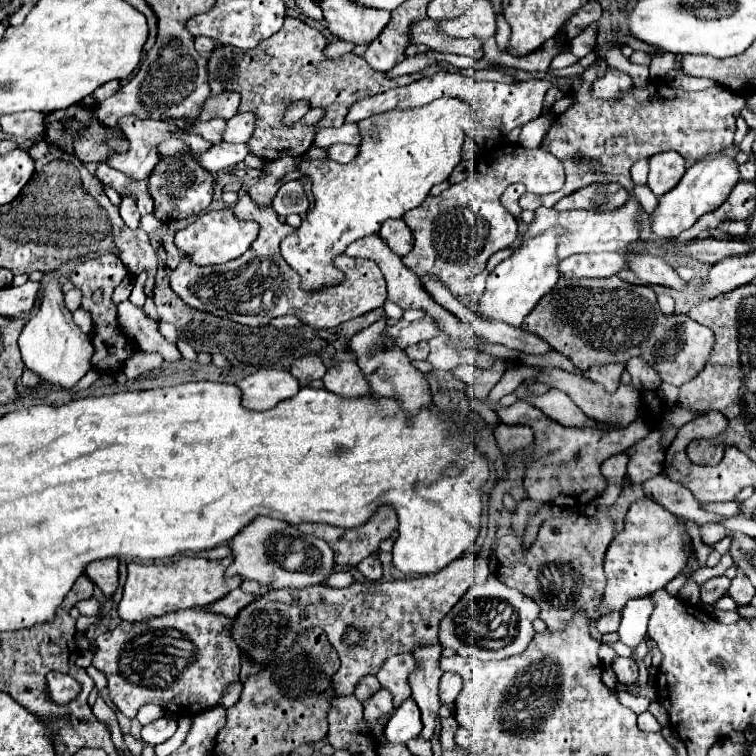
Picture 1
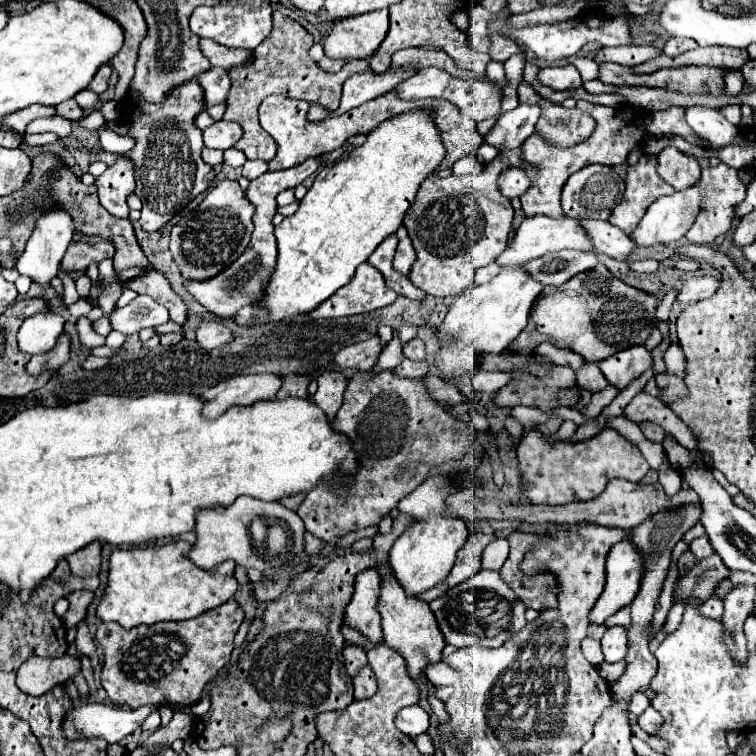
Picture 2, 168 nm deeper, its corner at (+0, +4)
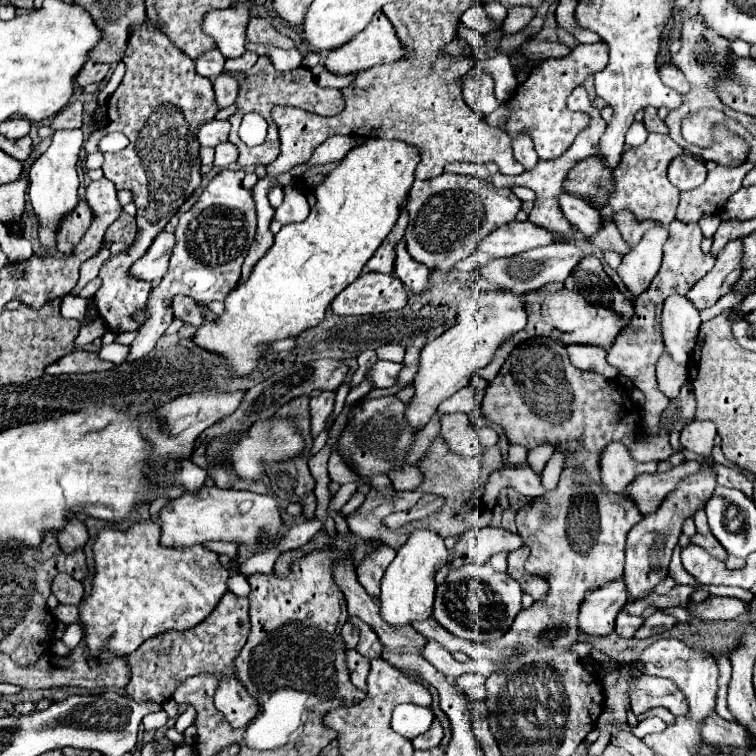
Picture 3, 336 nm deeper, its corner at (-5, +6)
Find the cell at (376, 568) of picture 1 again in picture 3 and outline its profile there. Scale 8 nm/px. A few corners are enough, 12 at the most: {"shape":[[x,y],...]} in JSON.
{"shape":[[358,616],[348,618],[360,632],[356,650],[366,658],[382,654],[376,632]]}

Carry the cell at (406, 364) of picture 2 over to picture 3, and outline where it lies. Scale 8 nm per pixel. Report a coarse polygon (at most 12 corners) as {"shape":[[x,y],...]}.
{"shape":[[378,360],[368,376],[376,388],[398,382],[402,366]]}

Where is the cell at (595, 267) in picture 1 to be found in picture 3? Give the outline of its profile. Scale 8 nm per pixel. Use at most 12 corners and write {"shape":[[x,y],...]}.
{"shape":[[574,242],[496,258],[482,276],[526,292],[566,280],[586,254]]}

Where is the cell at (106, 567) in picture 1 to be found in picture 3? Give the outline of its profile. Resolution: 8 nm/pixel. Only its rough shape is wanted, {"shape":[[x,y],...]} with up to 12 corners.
{"shape":[[72,520],[60,536],[60,548],[74,554],[88,542],[88,528],[82,520]]}

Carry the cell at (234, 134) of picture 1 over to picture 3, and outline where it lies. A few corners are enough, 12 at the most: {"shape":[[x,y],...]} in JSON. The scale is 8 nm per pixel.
{"shape":[[212,120],[200,128],[200,146],[228,142],[228,120]]}

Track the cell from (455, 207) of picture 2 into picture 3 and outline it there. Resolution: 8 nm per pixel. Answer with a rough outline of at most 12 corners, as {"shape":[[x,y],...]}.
{"shape":[[474,176],[416,180],[408,252],[450,272],[522,202]]}

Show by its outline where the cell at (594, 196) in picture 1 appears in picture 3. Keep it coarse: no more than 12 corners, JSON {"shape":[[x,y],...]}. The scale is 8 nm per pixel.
{"shape":[[588,158],[568,172],[564,190],[602,208],[614,192],[612,168]]}

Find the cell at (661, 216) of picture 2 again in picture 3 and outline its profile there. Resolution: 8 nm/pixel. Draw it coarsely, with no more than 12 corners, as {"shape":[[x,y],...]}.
{"shape":[[656,222],[622,258],[618,274],[642,294],[662,264],[666,226]]}

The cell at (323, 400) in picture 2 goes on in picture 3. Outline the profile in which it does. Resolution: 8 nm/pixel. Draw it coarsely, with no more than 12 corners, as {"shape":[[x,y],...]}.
{"shape":[[322,390],[310,400],[312,438],[334,410],[336,390]]}

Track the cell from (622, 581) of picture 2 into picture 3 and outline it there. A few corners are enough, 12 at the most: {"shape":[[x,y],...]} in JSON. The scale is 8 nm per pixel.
{"shape":[[624,578],[588,594],[580,630],[606,636],[628,602]]}

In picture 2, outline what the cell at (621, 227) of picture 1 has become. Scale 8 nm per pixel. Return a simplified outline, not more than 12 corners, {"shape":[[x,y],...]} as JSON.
{"shape":[[575,218],[523,220],[499,266],[521,266],[545,252],[593,250]]}

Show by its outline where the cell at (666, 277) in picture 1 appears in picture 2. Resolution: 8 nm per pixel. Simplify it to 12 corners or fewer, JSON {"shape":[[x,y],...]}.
{"shape":[[579,218],[595,250],[625,260],[633,240],[605,220]]}

